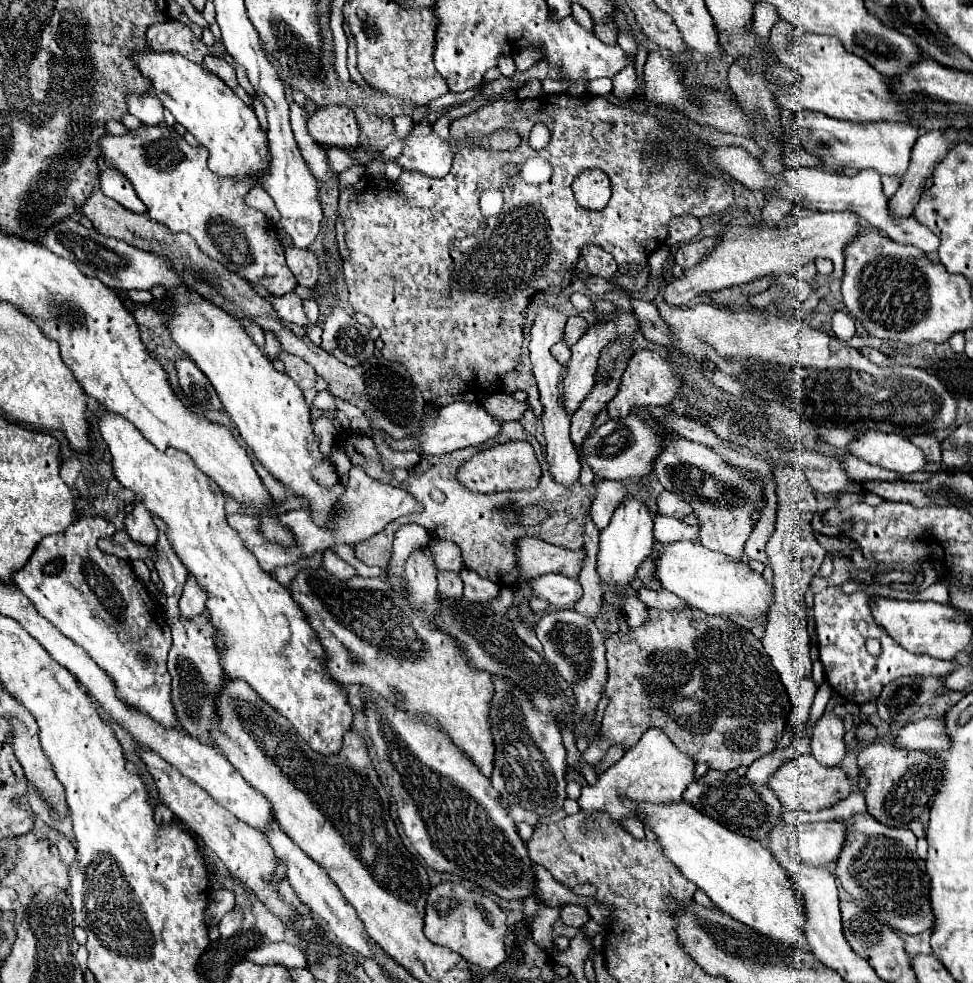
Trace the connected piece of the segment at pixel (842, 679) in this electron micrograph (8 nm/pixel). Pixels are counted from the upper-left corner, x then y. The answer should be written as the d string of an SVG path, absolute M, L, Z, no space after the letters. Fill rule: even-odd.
M828 587L822 593L814 595L814 621L816 621L816 637L820 661L824 665L824 675L830 687L850 703L868 703L876 701L882 687L888 685L890 679L898 679L904 675L946 675L954 669L952 661L932 659L926 655L914 655L902 647L898 647L886 631L874 623L868 609L868 595L864 591L856 591L852 595L844 595L838 587ZM878 639L882 645L882 655L872 657L866 651L866 641Z

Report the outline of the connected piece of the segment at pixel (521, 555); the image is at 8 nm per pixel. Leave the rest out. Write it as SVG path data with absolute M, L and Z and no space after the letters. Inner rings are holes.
M534 537L518 539L518 545L516 545L516 565L524 581L530 581L548 573L560 573L560 575L578 579L578 573L582 569L582 557L584 557L584 551L554 547Z

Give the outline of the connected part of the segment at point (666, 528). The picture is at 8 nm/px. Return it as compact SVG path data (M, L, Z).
M658 515L656 523L654 523L654 539L662 541L662 543L670 543L670 541L678 541L678 539L690 539L696 541L700 539L700 525L686 525L674 517L664 517Z

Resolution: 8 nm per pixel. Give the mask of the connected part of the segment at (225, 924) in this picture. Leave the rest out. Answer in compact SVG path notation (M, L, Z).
M232 909L230 915L224 915L222 921L220 921L220 925L218 925L220 937L224 937L224 939L232 937L240 929L240 921L242 921L242 915L236 909Z

